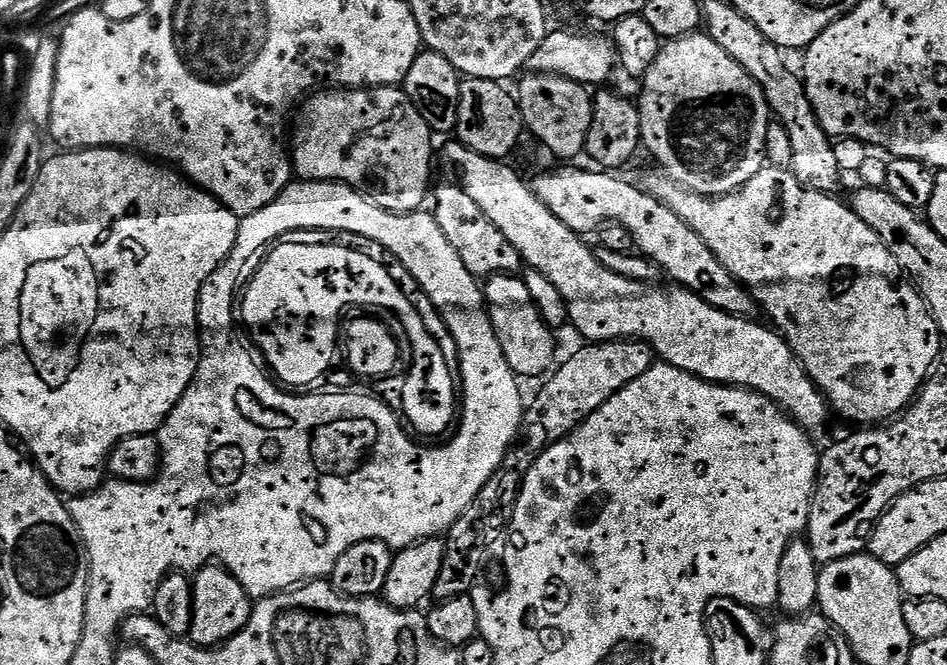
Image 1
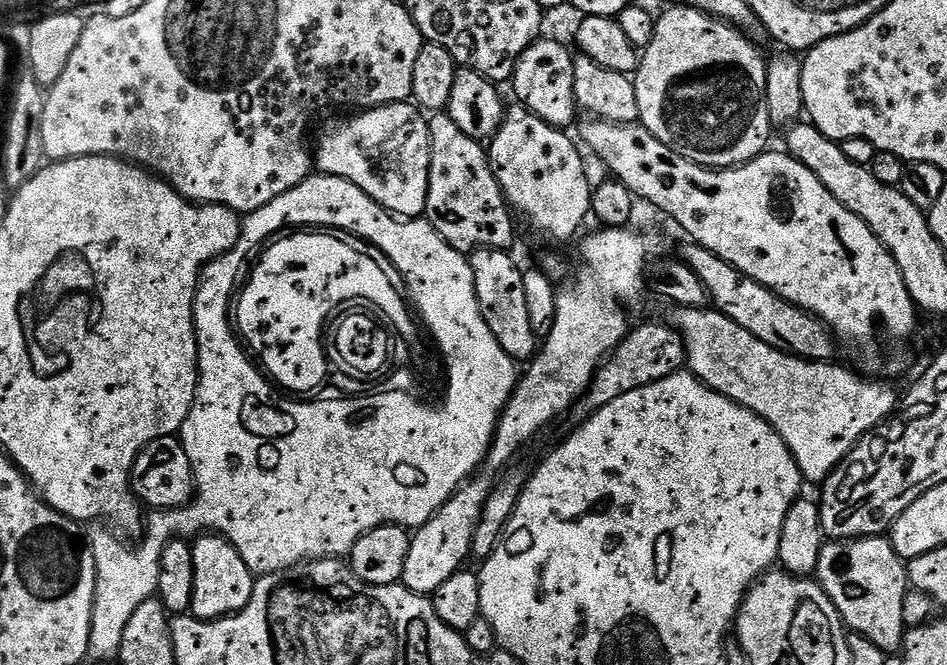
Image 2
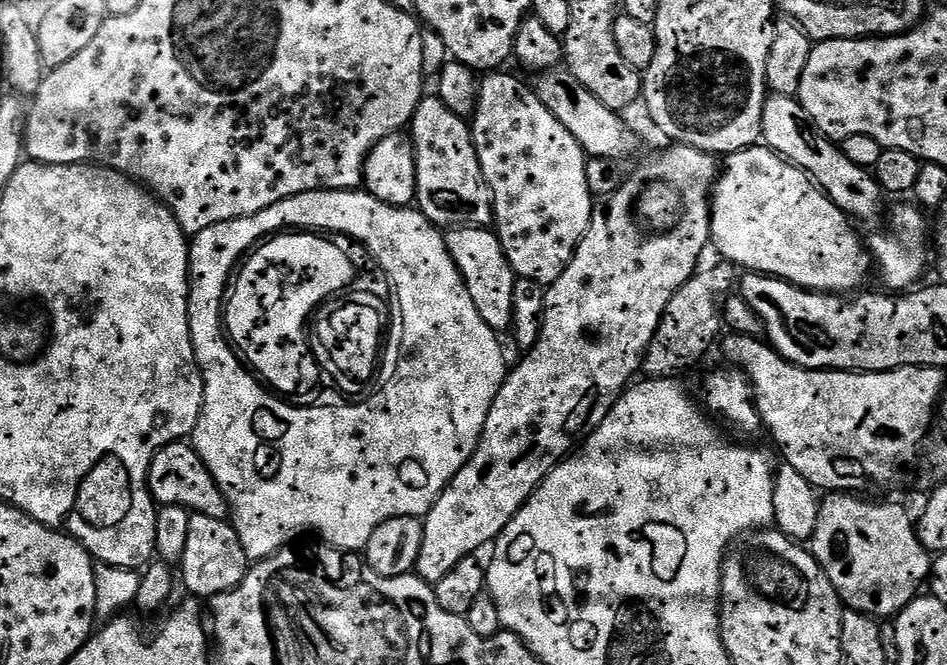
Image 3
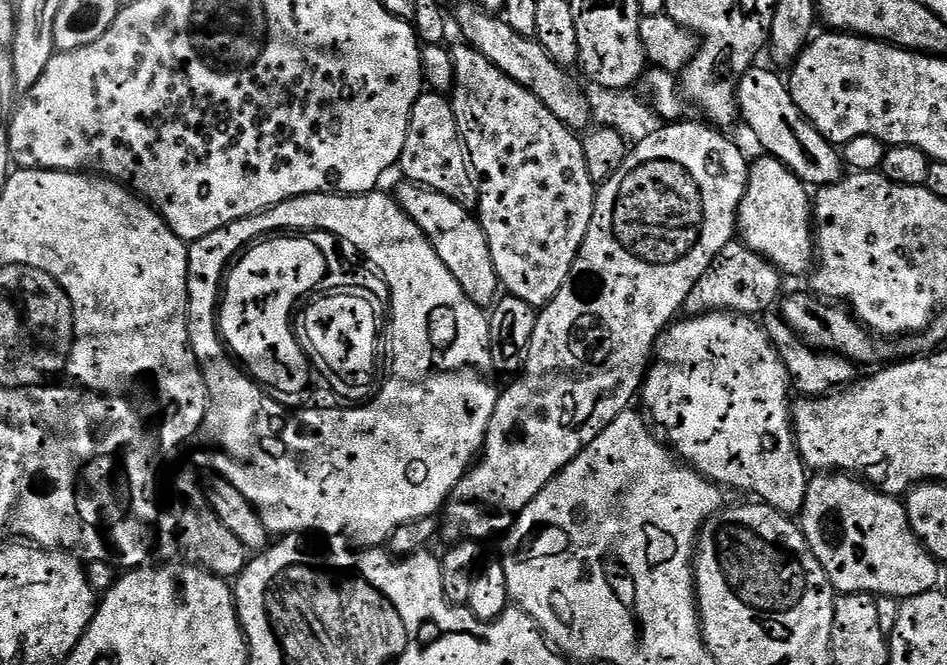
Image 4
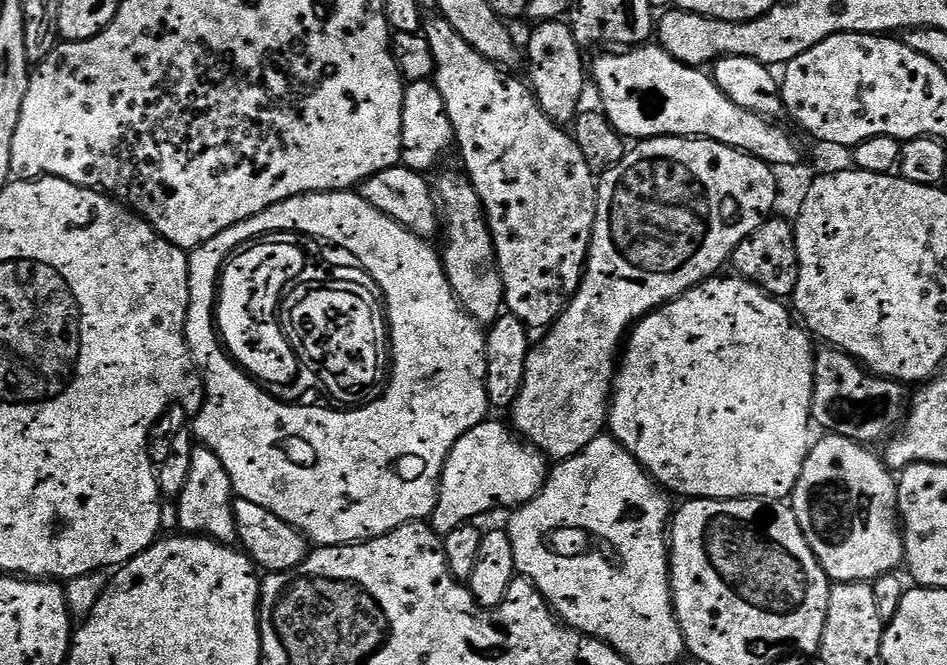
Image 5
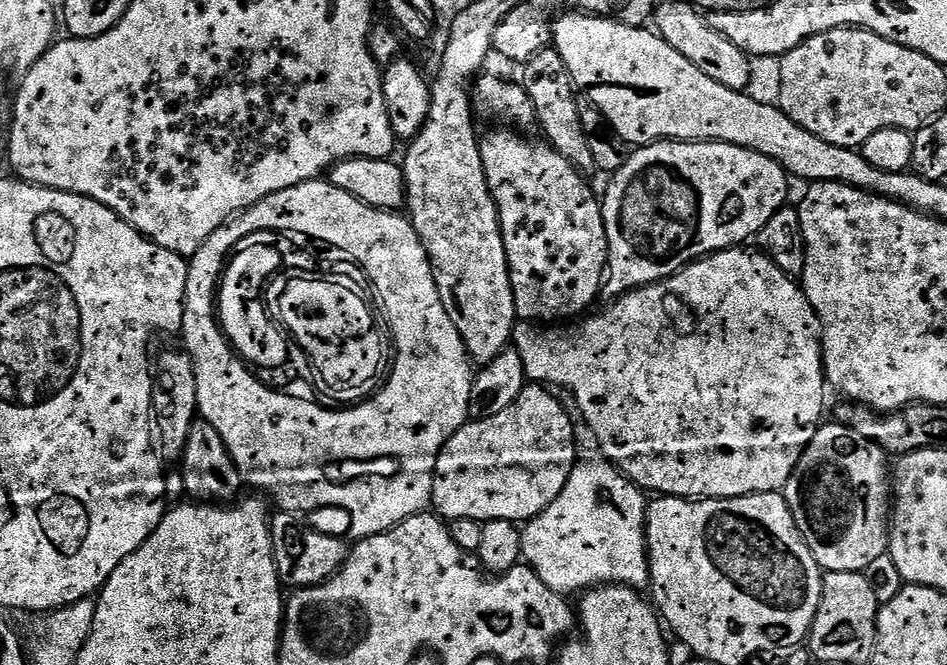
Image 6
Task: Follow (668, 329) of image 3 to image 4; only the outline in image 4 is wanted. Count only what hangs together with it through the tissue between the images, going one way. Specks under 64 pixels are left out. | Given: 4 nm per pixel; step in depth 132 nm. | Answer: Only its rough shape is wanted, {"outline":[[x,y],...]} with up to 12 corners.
{"outline":[[739,239],[690,290],[692,314],[756,318],[775,309],[782,273]]}

